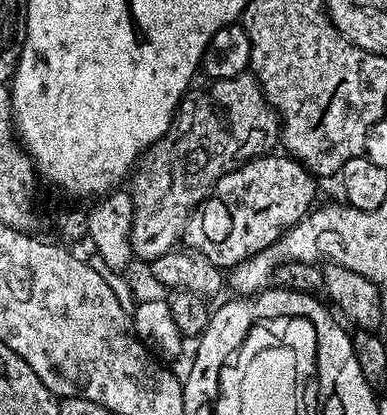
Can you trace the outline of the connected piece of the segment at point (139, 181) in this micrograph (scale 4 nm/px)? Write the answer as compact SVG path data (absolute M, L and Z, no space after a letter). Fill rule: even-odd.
M246 73L235 78L221 78L216 86L215 94L227 116L228 126L225 127L219 118L211 118L211 110L207 106L201 107L196 114L176 113L169 129L149 147L141 159L141 165L130 175L129 189L133 200L131 253L136 259L144 258L144 263L150 264L157 256L176 249L188 216L230 170L236 170L256 155L262 156L280 145L279 116L265 100L254 76Z

